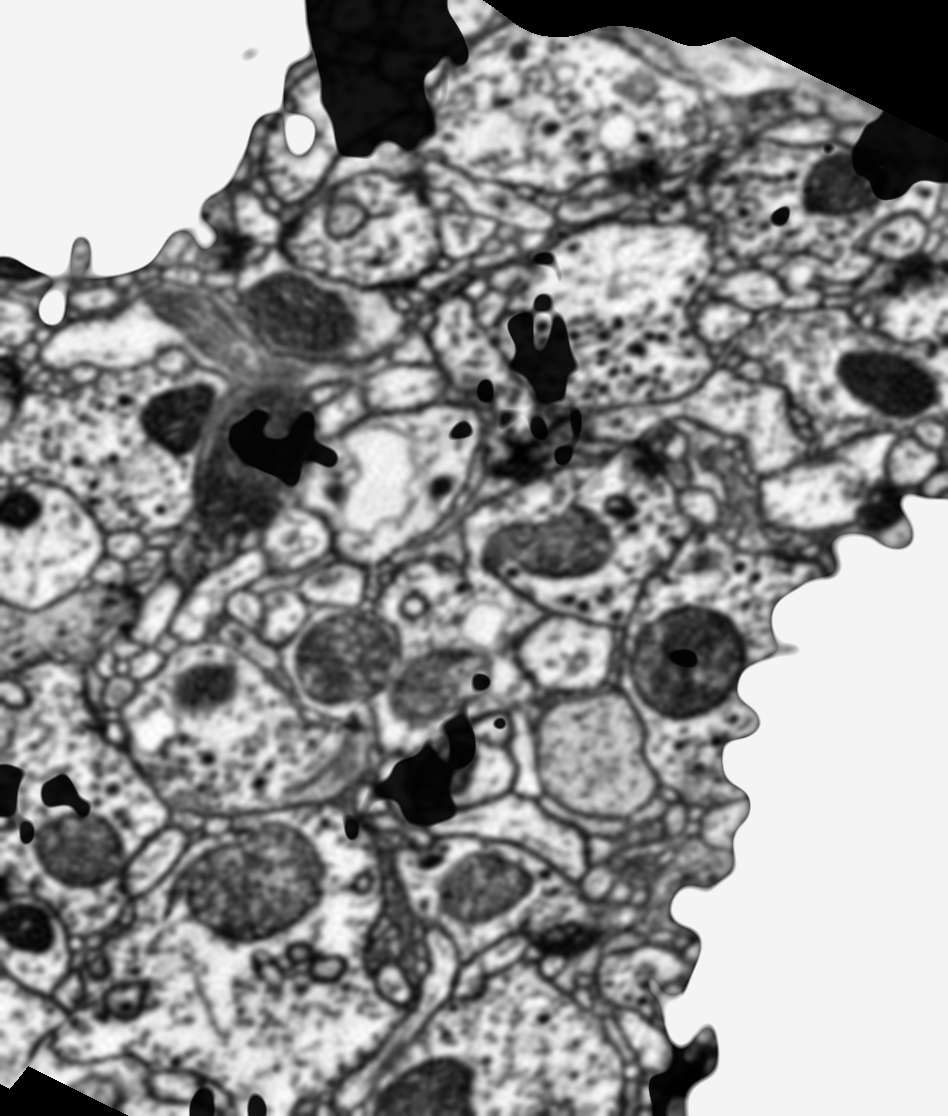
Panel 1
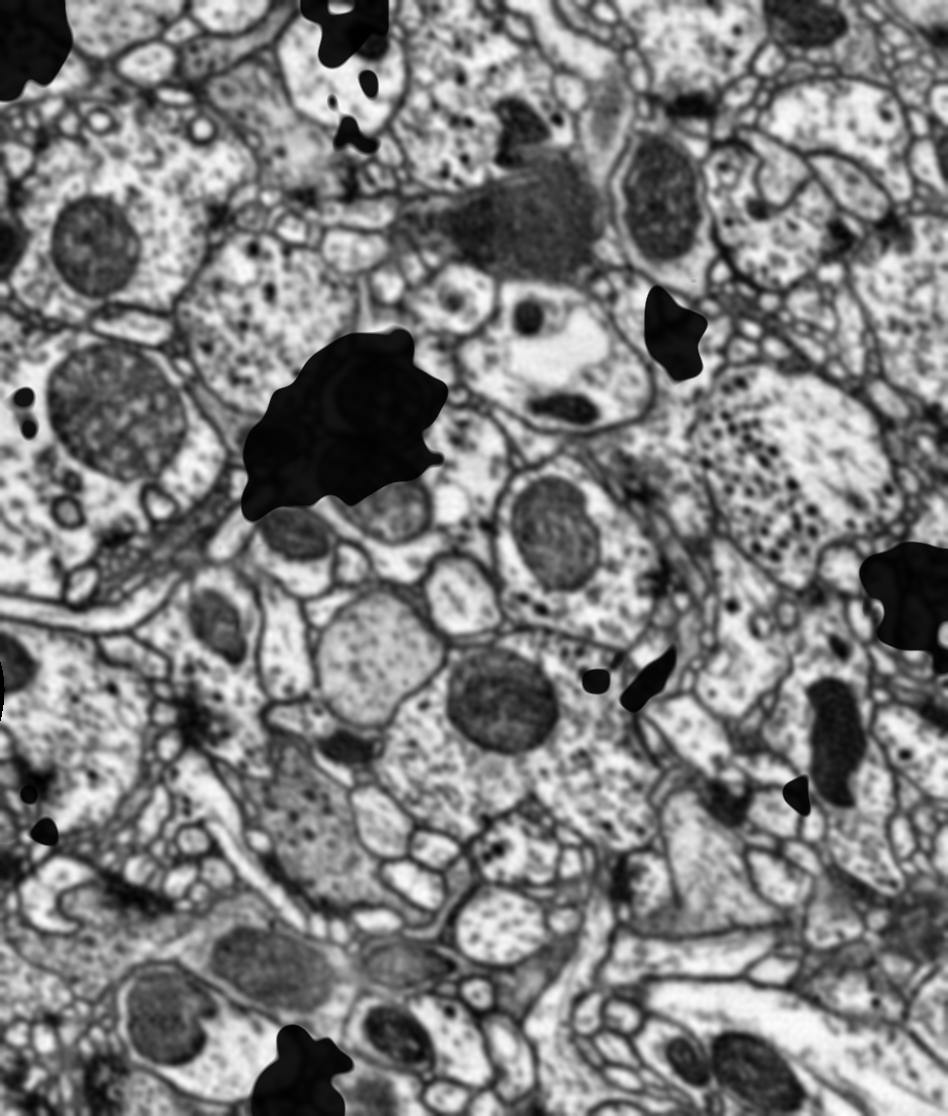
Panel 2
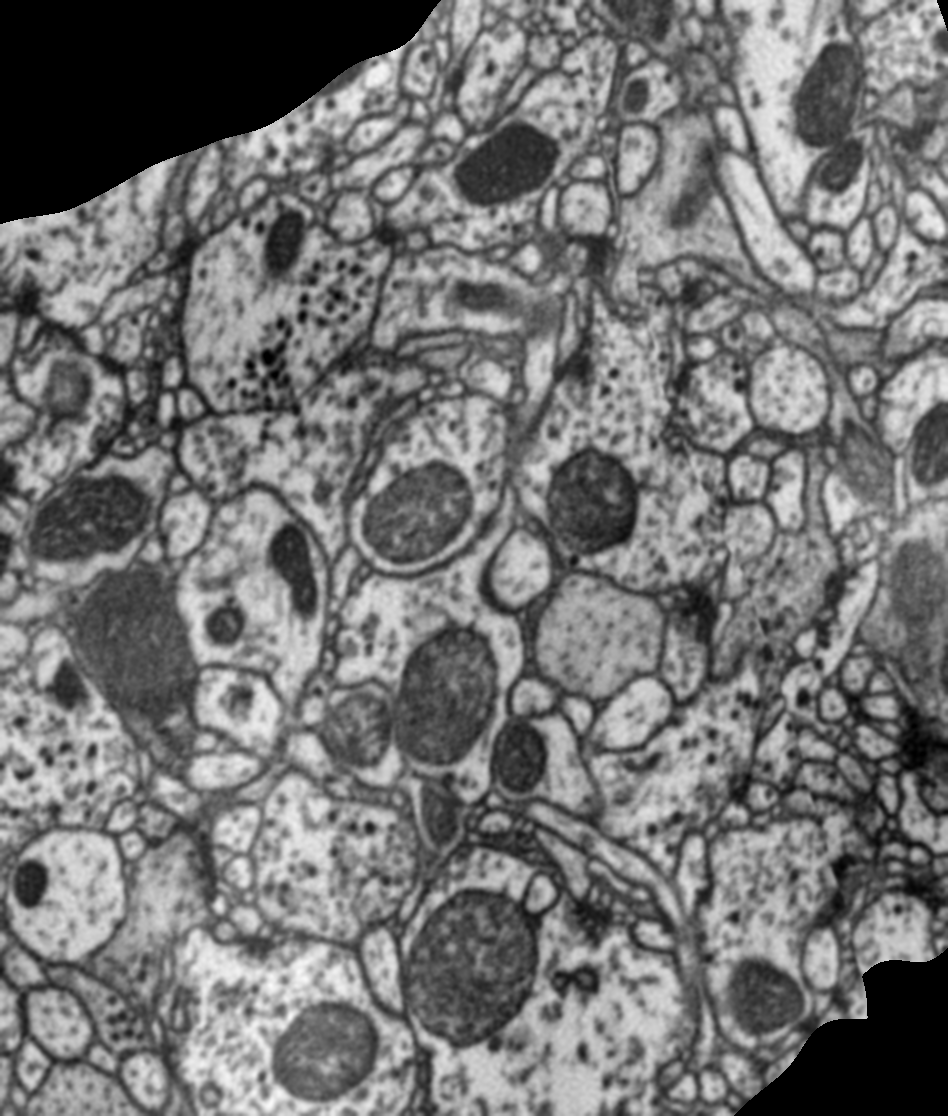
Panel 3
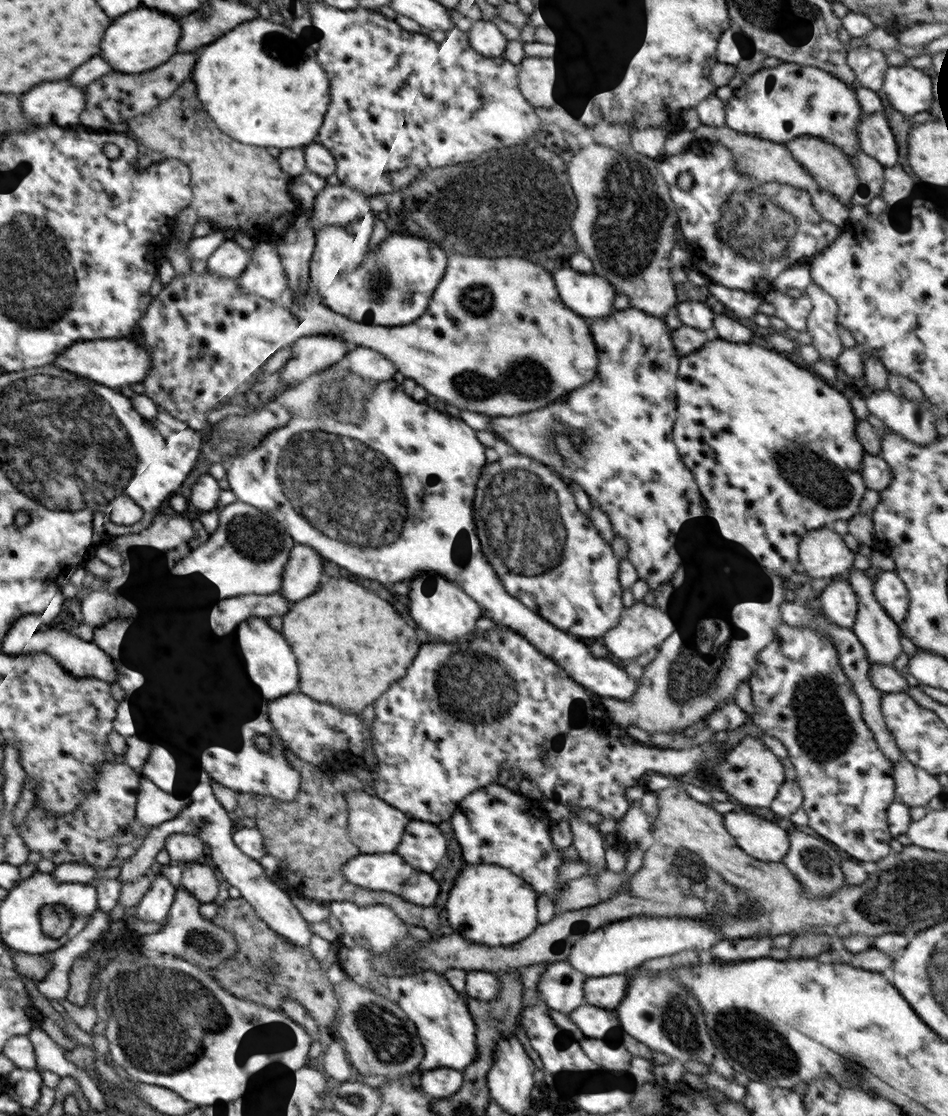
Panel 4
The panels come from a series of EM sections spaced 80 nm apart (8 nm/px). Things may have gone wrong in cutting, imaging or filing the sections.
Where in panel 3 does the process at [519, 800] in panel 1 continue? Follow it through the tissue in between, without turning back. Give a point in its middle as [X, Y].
[632, 716]

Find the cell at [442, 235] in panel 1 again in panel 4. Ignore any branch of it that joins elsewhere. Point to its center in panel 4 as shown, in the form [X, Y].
[794, 312]

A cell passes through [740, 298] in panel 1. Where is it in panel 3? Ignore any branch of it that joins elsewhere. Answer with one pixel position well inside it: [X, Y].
[402, 147]

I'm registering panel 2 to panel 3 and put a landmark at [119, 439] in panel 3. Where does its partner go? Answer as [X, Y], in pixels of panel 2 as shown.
[727, 267]

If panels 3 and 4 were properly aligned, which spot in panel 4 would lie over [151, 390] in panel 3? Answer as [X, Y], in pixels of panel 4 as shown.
[729, 309]

